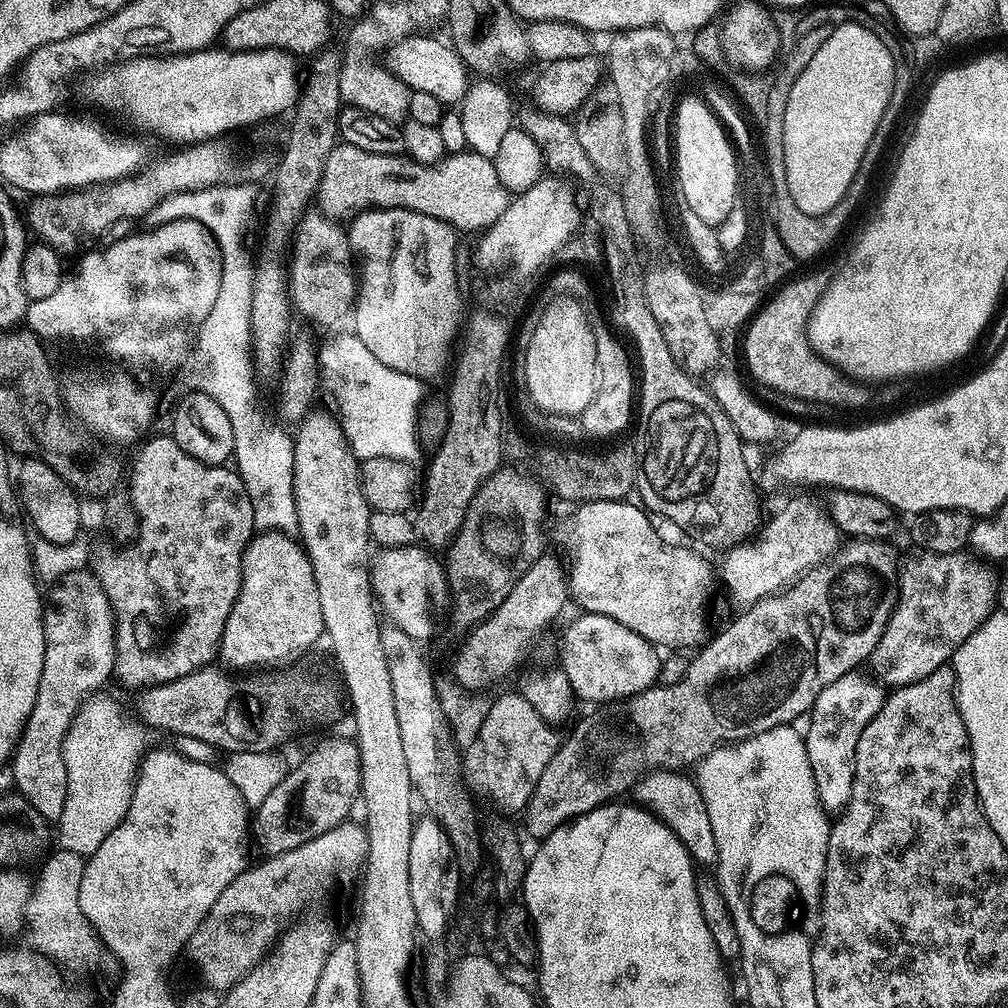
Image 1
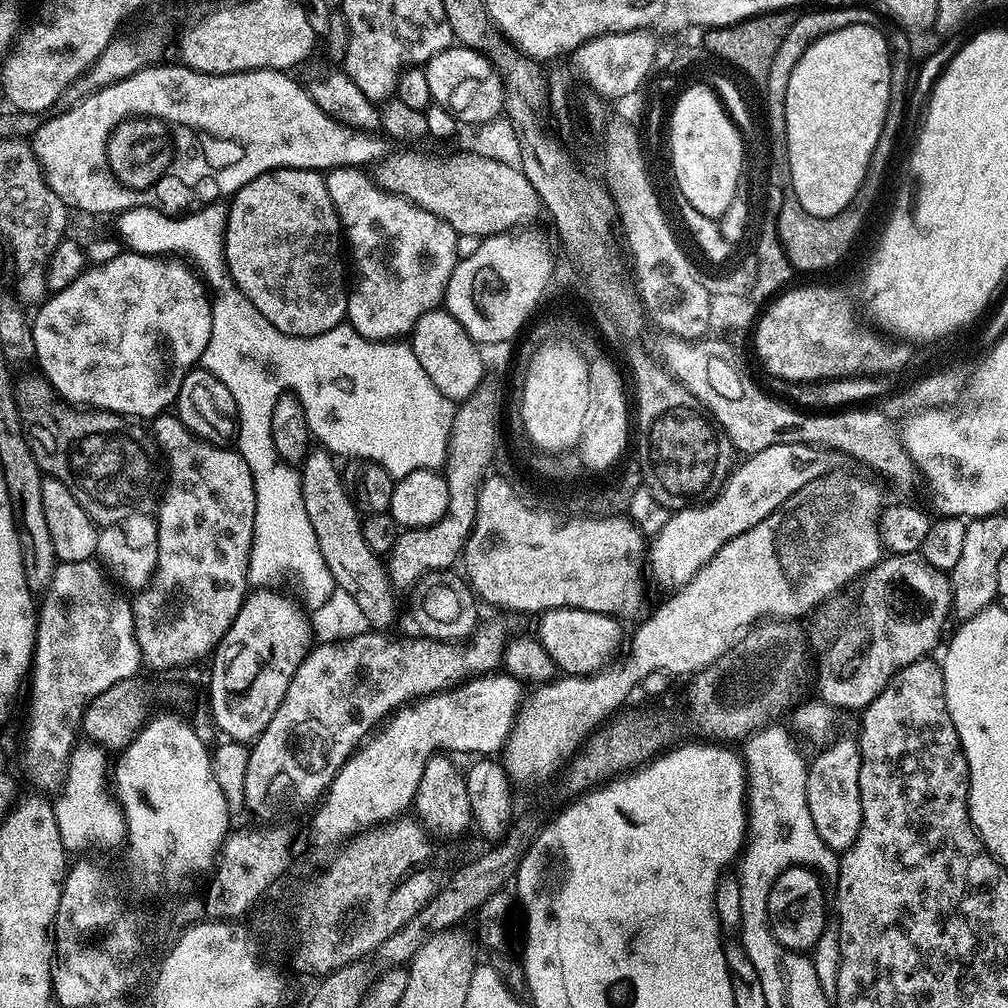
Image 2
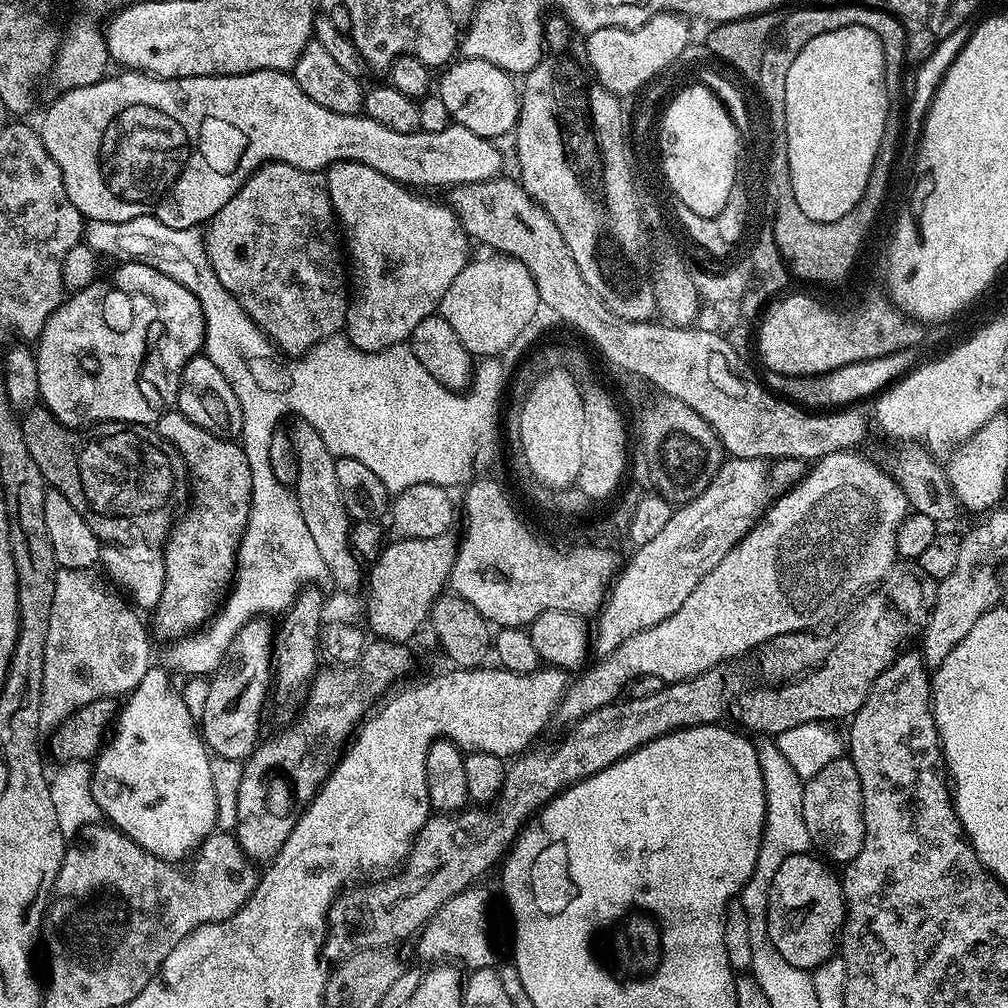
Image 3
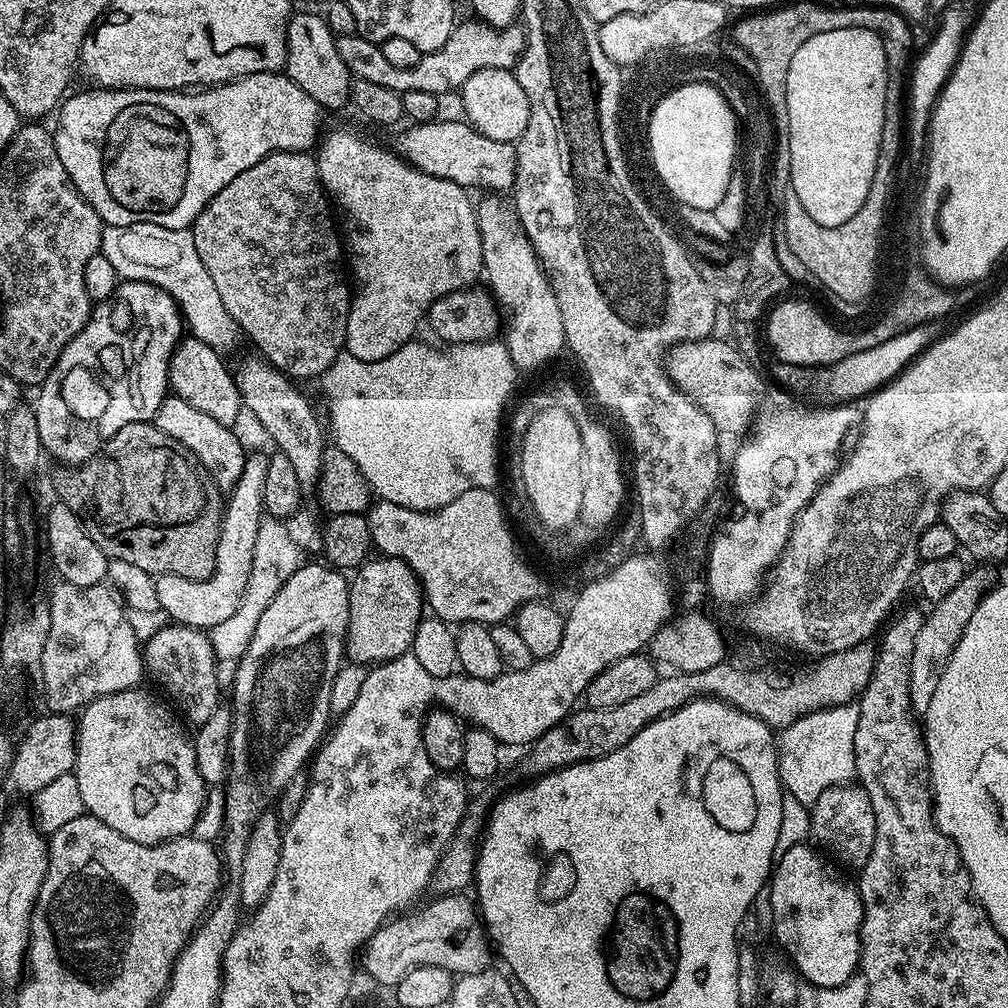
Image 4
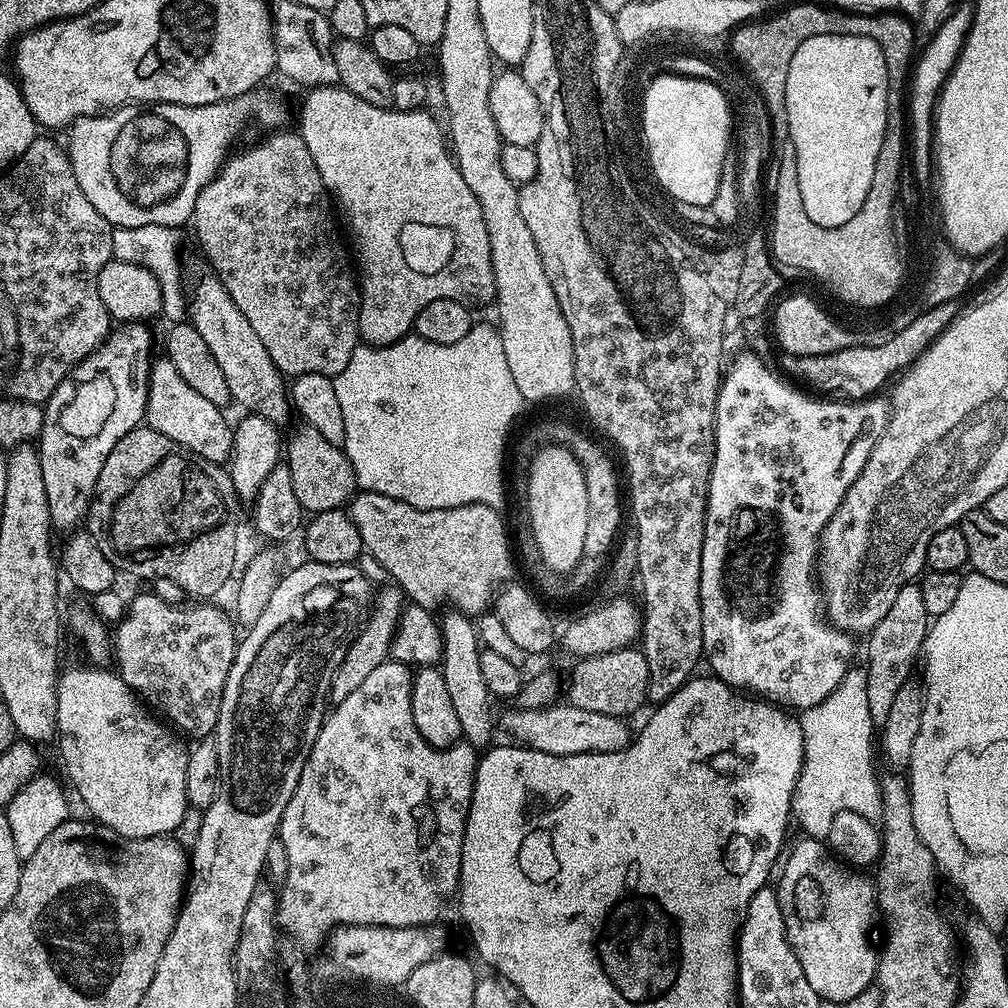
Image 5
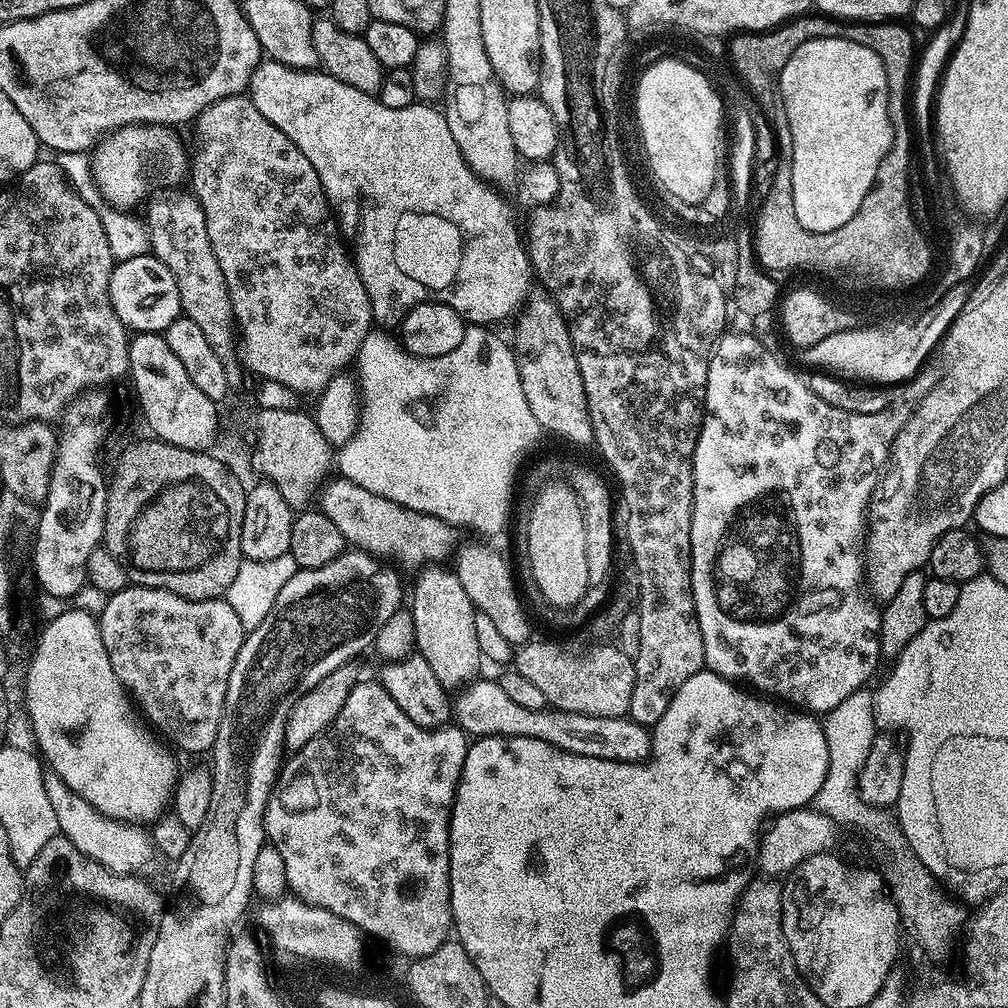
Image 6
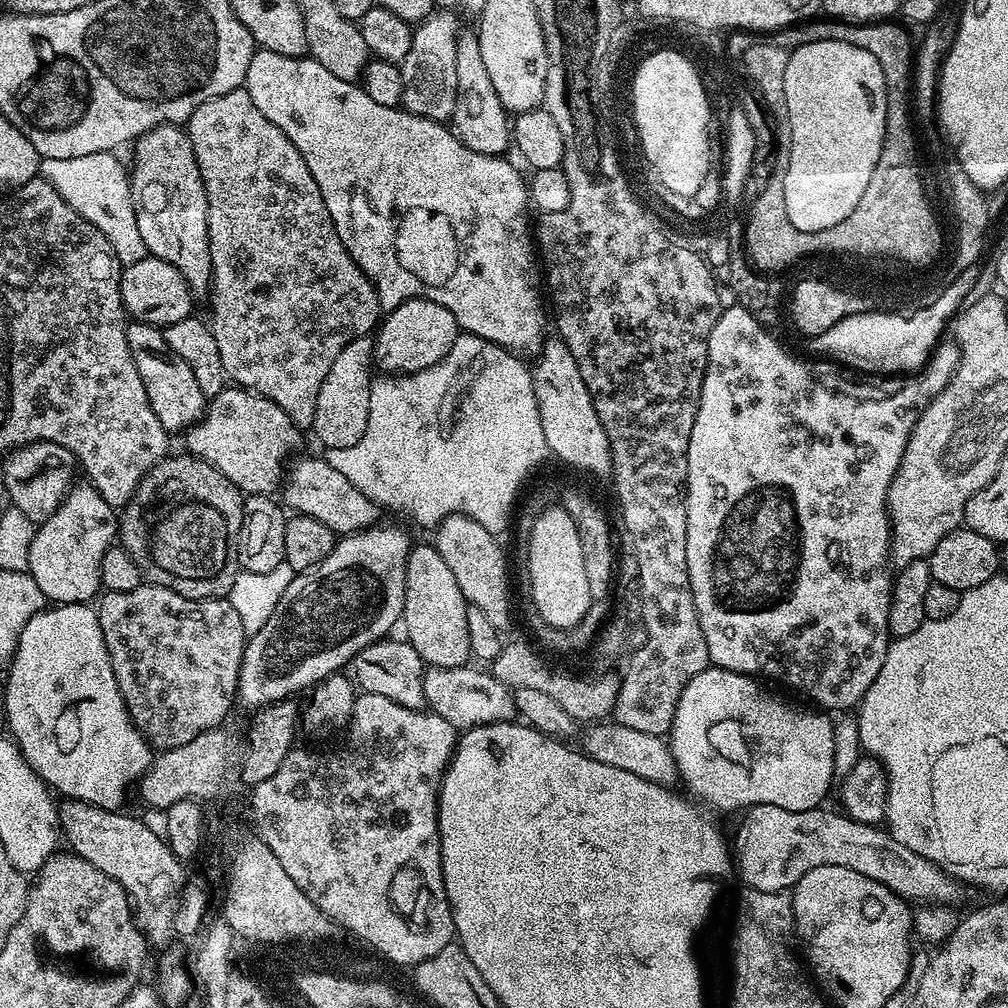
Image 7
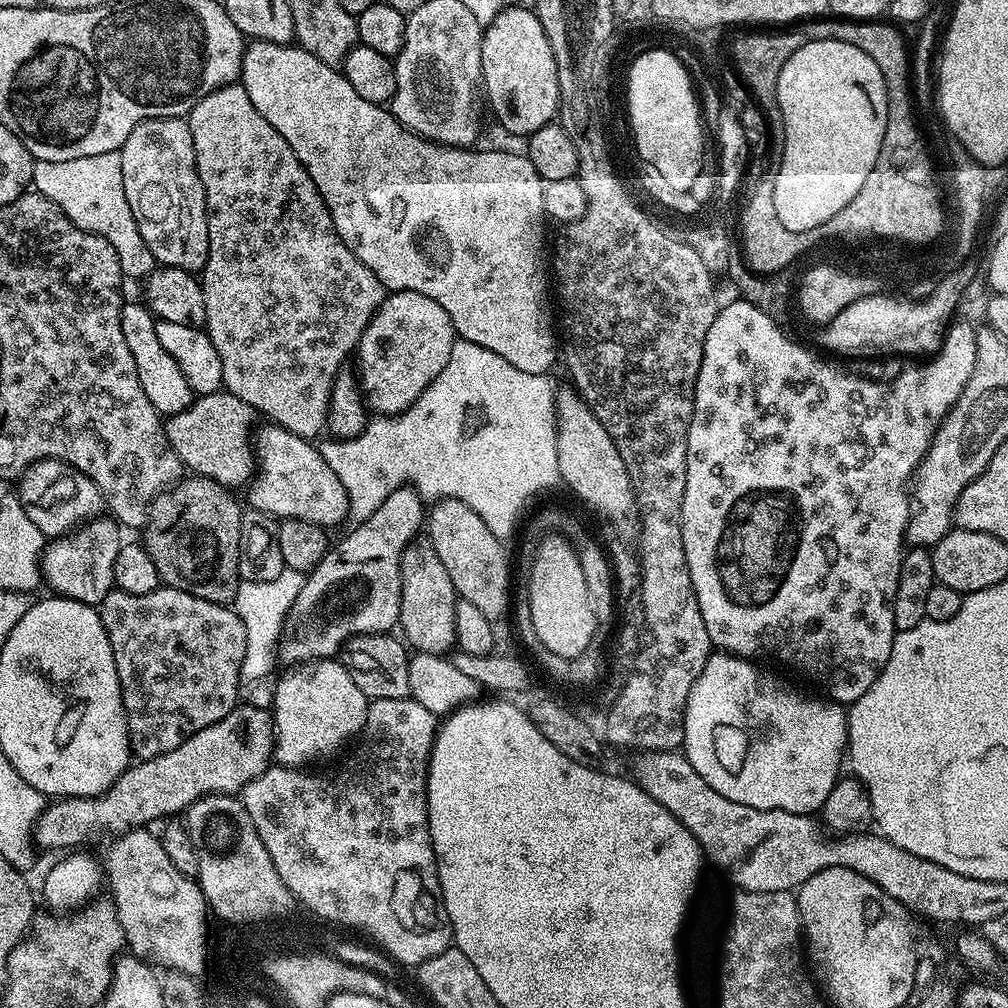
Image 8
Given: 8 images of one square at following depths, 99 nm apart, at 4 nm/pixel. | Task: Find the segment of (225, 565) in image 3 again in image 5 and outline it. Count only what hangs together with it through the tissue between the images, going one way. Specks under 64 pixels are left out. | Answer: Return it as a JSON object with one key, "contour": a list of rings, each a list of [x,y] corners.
{"contour":[[[167,358],[153,359],[152,369],[148,371],[148,401],[144,407],[144,420],[147,427],[153,428],[158,434],[166,434],[175,444],[181,444],[188,449],[193,456],[199,456],[201,460],[209,460],[221,466],[229,463],[232,454],[233,425],[223,416],[221,405],[202,398],[202,394],[196,393],[184,379],[178,374],[174,362]]]}

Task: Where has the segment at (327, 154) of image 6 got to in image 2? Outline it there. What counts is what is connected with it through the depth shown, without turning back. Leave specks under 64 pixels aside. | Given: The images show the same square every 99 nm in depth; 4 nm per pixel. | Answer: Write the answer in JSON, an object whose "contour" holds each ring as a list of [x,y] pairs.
{"contour":[[[333,168],[324,176],[326,182],[326,190],[330,190],[330,198],[336,207],[336,213],[340,219],[341,229],[346,230],[346,244],[352,247],[352,256],[356,259],[356,272],[360,275],[360,281],[348,293],[348,315],[347,323],[351,324],[358,334],[362,334],[368,340],[383,340],[385,342],[395,341],[397,338],[404,338],[411,333],[412,328],[420,318],[428,311],[435,309],[437,305],[444,299],[444,291],[450,282],[450,274],[454,270],[458,253],[456,253],[456,240],[458,241],[458,233],[446,222],[442,222],[442,218],[438,218],[434,214],[430,214],[426,210],[422,210],[418,205],[411,204],[404,196],[396,196],[393,192],[386,192],[379,188],[373,179],[363,176],[360,168]]]}

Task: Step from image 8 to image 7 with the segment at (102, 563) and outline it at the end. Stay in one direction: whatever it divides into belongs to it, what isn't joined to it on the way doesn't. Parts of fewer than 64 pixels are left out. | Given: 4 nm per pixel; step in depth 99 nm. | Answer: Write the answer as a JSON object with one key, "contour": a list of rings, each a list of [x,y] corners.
{"contour":[[[79,484],[69,488],[58,510],[35,529],[30,542],[26,571],[42,588],[46,600],[57,605],[82,604],[101,591],[102,554],[118,540],[117,509],[111,508],[91,484]]]}

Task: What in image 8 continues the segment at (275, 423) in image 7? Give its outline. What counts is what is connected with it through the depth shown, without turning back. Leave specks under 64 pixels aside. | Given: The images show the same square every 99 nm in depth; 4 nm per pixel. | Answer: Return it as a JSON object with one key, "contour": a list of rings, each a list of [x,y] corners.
{"contour":[[[221,390],[209,396],[196,396],[189,408],[167,417],[164,433],[168,439],[168,444],[174,450],[174,454],[189,473],[205,476],[224,485],[229,490],[236,490],[239,484],[241,486],[247,485],[256,471],[254,444],[250,439],[254,432],[252,423],[255,420],[258,420],[258,413],[255,409],[246,402],[242,402],[234,394]]]}

